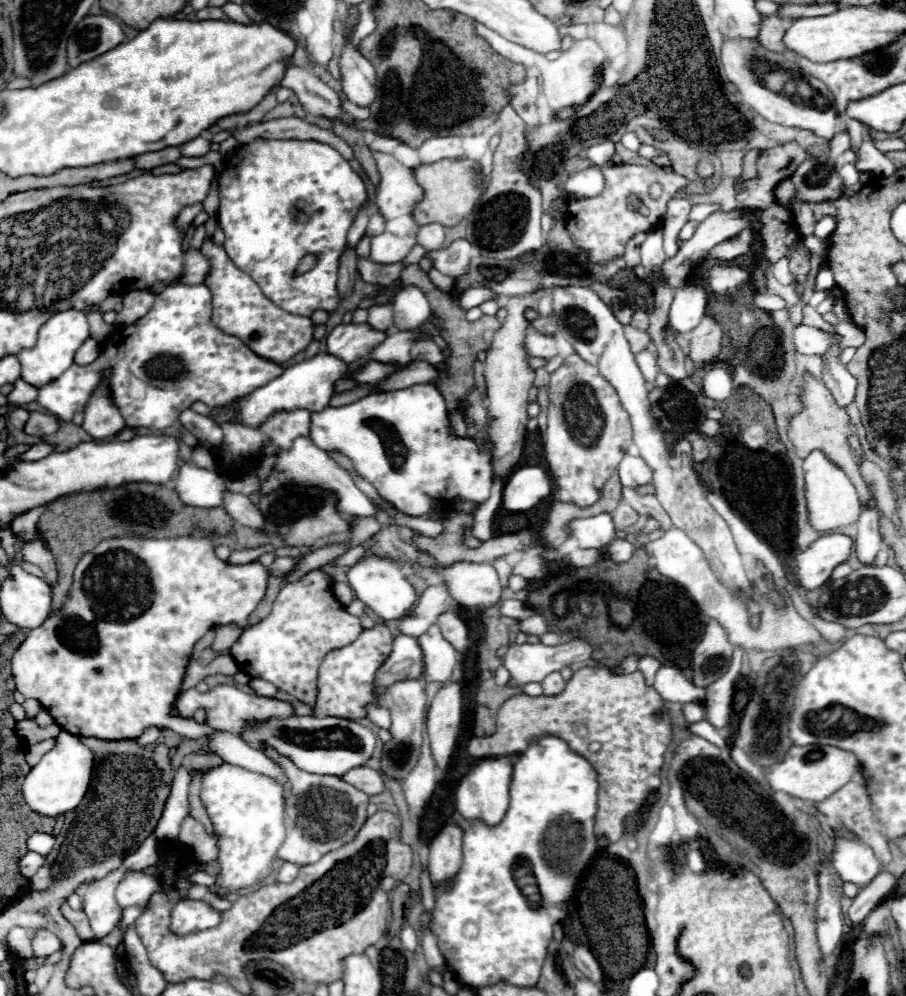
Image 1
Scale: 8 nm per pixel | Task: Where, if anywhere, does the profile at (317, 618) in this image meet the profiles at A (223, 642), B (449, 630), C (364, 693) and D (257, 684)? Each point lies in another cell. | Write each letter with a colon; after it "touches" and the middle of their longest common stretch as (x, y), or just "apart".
A: touches (235, 641)
B: apart
C: touches (323, 660)
D: touches (268, 681)

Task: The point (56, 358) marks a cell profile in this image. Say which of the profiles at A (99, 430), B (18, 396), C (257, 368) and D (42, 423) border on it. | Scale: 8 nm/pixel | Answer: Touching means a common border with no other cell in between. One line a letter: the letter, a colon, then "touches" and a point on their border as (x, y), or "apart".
A: apart
B: touches (29, 383)
C: touches (56, 377)
D: apart

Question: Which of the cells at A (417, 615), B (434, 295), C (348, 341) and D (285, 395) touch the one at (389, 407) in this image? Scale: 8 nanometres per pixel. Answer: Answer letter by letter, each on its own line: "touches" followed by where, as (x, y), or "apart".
A: apart
B: touches (442, 396)
C: apart
D: touches (320, 409)

